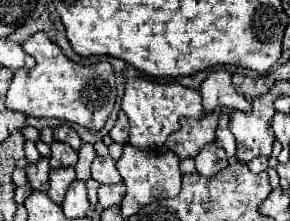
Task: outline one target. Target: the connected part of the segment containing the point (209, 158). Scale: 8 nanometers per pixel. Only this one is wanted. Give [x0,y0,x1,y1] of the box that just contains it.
[196,144,228,178]

